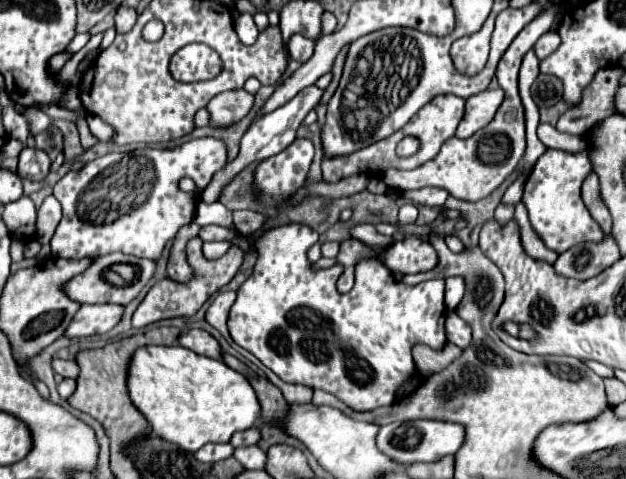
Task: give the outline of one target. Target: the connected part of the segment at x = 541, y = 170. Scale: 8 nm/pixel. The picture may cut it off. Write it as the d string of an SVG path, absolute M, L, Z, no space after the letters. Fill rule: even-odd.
M591 143L581 153L569 153L561 149L547 149L531 169L525 191L523 191L523 203L529 213L531 227L541 237L545 247L549 247L555 253L563 253L571 249L577 243L601 243L605 239L603 229L597 225L597 221L589 215L589 209L585 207L581 199L581 185L587 179L587 175L593 173L591 163Z

